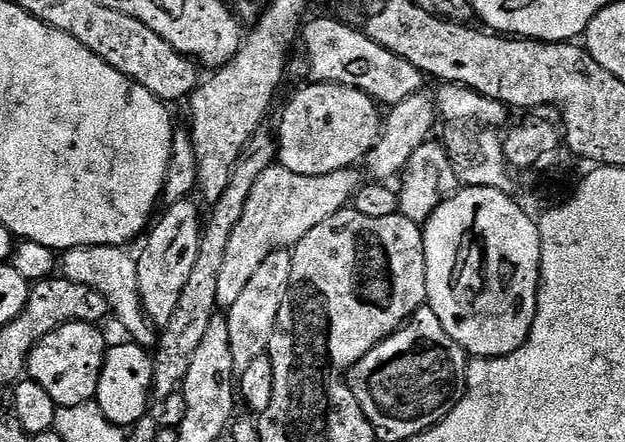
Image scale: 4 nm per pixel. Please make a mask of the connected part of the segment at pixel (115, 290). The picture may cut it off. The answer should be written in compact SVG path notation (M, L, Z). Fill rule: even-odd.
M73 247L60 256L60 274L66 279L87 285L95 289L109 303L112 318L121 322L130 340L142 345L154 342L155 331L147 322L145 309L141 305L141 295L137 292L137 260L134 252L125 247ZM150 342L150 343L149 343Z

